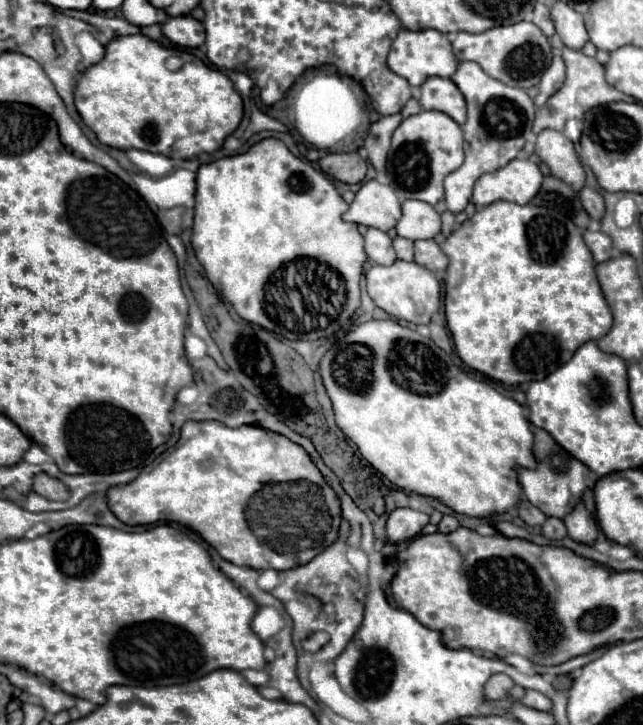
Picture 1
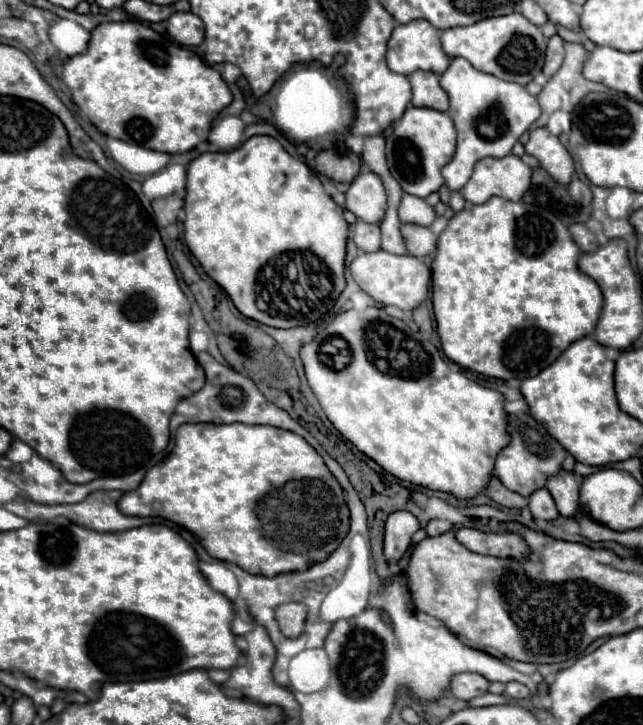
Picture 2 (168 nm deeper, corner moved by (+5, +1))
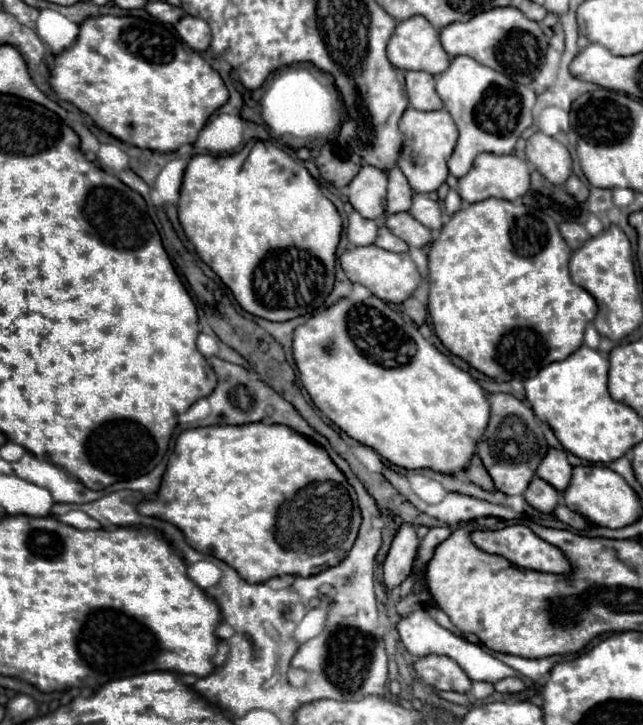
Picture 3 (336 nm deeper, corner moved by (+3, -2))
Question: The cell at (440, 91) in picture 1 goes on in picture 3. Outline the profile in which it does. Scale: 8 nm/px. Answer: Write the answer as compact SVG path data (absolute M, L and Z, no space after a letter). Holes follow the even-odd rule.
M407 71L407 93L409 103L419 111L437 111L443 109L443 101L435 91L435 79L431 73L423 71Z

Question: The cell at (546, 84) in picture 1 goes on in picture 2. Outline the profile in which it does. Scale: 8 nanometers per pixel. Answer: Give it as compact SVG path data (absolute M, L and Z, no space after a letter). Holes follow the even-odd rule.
M555 34L549 38L549 44L547 44L547 56L545 56L545 66L543 66L543 72L553 76L555 70L563 64L563 58L565 58L565 50L563 50L563 40Z

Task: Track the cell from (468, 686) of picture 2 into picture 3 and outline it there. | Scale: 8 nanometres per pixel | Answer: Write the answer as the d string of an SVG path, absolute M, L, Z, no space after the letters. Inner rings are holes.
M427 655L415 661L415 671L425 683L433 685L439 691L457 691L457 693L471 691L473 681L453 659L439 657L439 655Z

